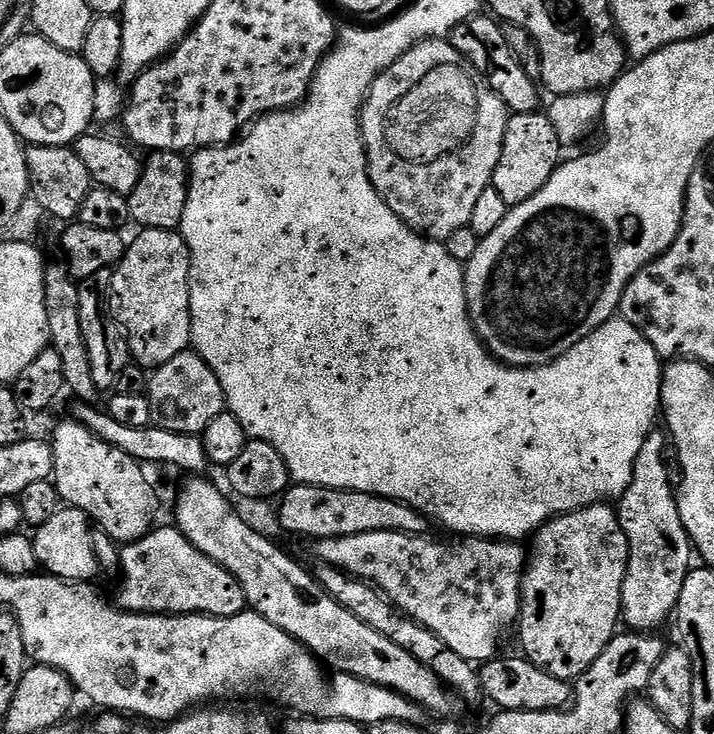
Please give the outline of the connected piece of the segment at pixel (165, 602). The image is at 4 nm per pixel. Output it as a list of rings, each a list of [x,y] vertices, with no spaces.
[[[153,527],[141,540],[122,548],[122,577],[119,607],[126,612],[169,616],[236,616],[248,608],[242,586],[218,562],[206,558],[180,529]]]

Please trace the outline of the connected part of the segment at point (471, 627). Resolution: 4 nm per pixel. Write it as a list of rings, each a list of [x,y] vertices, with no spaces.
[[[371,532],[370,534],[354,534],[353,536],[343,536],[342,538],[326,538],[325,540],[317,540],[315,541],[314,548],[316,548],[316,556],[317,561],[320,564],[329,564],[330,566],[334,566],[335,568],[341,568],[343,572],[348,572],[353,576],[355,579],[358,580],[366,580],[376,585],[377,588],[381,588],[384,593],[386,593],[392,602],[396,604],[398,607],[408,615],[409,618],[412,620],[416,620],[422,626],[426,626],[430,630],[434,630],[434,634],[438,634],[442,638],[442,642],[447,642],[450,645],[450,650],[454,650],[457,654],[462,654],[462,658],[466,658],[467,660],[473,662],[487,662],[493,657],[497,655],[496,652],[500,648],[500,639],[503,638],[504,635],[507,634],[508,631],[513,631],[514,625],[519,621],[520,618],[520,587],[522,586],[522,582],[524,581],[524,569],[526,567],[526,548],[523,543],[514,541],[514,540],[497,540],[495,538],[481,538],[478,536],[470,536],[467,538],[456,538],[453,544],[447,544],[444,540],[427,540],[427,535],[424,534],[409,534],[407,532]]]

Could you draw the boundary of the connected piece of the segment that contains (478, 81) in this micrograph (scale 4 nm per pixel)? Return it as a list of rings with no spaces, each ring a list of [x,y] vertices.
[[[441,38],[423,40],[421,44],[415,44],[373,82],[372,88],[368,91],[368,98],[364,101],[364,110],[360,113],[360,128],[364,131],[364,149],[368,155],[368,177],[374,190],[378,190],[382,202],[386,202],[386,206],[390,206],[390,210],[394,210],[394,214],[398,214],[398,218],[402,218],[415,232],[430,240],[444,242],[454,231],[469,227],[478,198],[491,185],[492,175],[498,166],[498,158],[502,158],[502,142],[506,138],[509,115],[507,106],[500,101],[498,94],[494,94],[494,90],[489,88],[479,70],[451,42]]]

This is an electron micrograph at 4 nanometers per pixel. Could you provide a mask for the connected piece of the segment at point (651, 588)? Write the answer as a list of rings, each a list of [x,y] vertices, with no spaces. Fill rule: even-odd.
[[[653,430],[642,442],[642,450],[638,450],[638,458],[634,458],[634,474],[630,478],[630,486],[626,486],[624,495],[618,500],[618,515],[622,530],[628,535],[628,573],[624,579],[622,590],[622,620],[631,631],[645,634],[655,633],[664,623],[673,619],[676,603],[682,594],[682,586],[693,567],[694,545],[688,538],[688,531],[678,510],[678,496],[674,491],[670,478],[666,478],[666,462],[664,450],[669,447],[670,440],[663,431]]]

